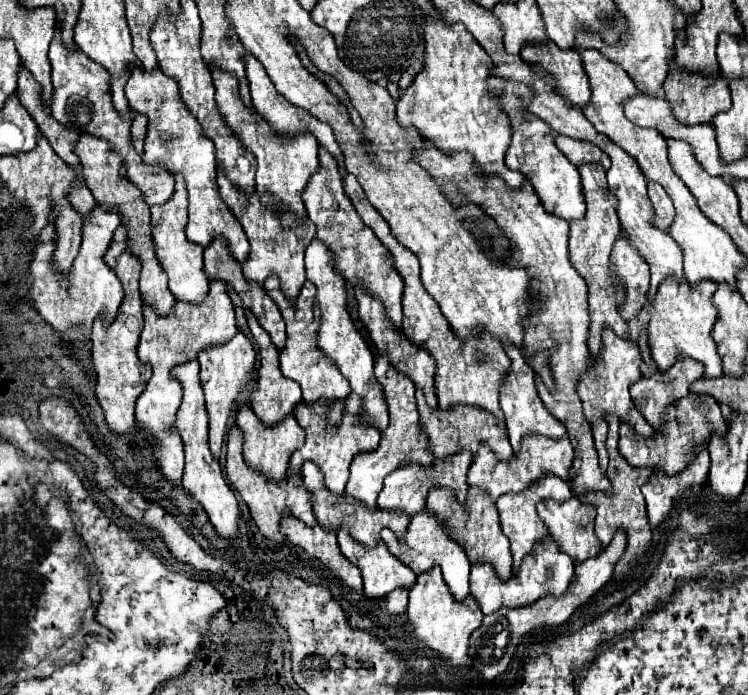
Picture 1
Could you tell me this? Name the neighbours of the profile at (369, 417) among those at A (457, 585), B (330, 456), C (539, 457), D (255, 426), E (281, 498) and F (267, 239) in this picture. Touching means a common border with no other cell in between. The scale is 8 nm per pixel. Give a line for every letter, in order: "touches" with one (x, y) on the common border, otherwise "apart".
A: apart
B: touches (360, 411)
C: apart
D: apart
E: apart
F: touches (304, 258)

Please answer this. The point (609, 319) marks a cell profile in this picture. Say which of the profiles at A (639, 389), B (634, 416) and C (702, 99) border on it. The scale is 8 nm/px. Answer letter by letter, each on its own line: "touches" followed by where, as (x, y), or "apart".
A: apart
B: touches (602, 340)
C: apart

